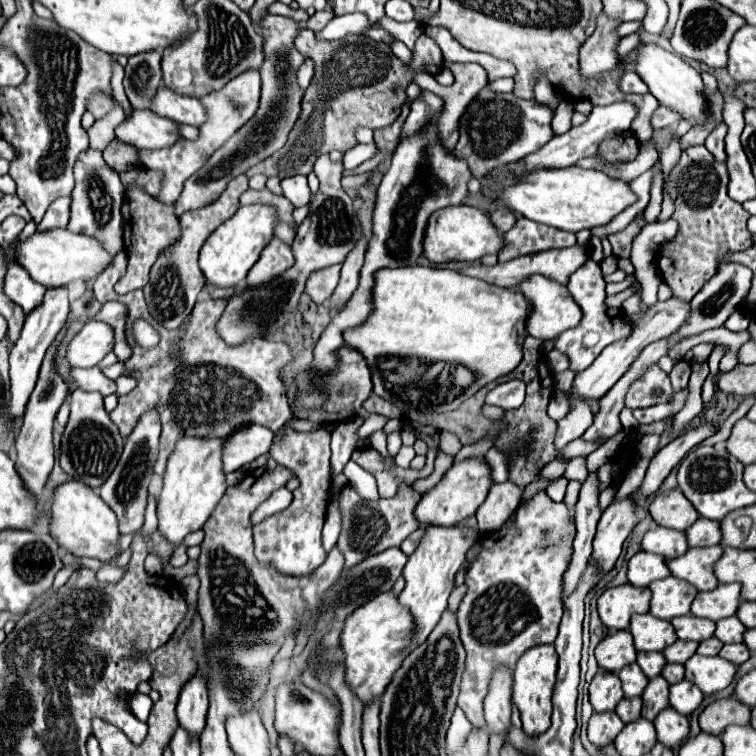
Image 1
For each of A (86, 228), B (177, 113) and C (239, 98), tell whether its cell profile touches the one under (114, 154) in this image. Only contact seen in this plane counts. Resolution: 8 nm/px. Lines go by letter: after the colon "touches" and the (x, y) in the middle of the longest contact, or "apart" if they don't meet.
A: touches (108, 163)
B: apart
C: touches (136, 158)

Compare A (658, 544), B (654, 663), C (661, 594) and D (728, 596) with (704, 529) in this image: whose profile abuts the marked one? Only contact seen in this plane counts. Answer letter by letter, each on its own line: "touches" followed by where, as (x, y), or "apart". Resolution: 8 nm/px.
A: touches (686, 538)
B: apart
C: apart
D: apart

